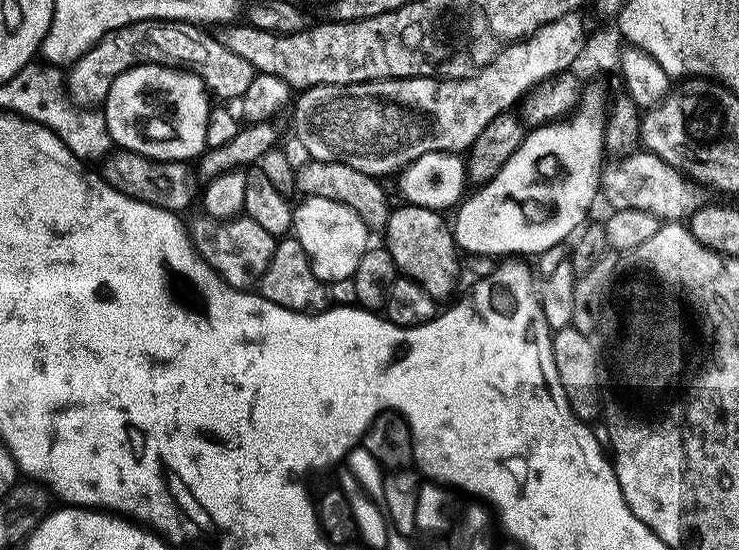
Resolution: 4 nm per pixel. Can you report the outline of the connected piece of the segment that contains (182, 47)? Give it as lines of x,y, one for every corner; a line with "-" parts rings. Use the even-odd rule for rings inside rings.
143,20
127,24
118,30
110,30
94,47
86,50
86,54
82,54
82,58
78,58
75,64
71,65
66,76
69,95
77,103
85,106
103,105
106,94
110,94
110,86
114,86
114,78
118,78
118,74
139,64
165,64
171,68
183,68
195,72
202,78
209,93
213,97
221,96
224,99
221,101
224,102
239,101
240,96
246,94
250,82
254,82
254,78
258,74
256,67
250,62
246,62
246,58
241,58
239,54
233,54
231,50
226,50
226,46
222,46
222,42
218,42
211,31
205,30
199,24
187,24
184,20

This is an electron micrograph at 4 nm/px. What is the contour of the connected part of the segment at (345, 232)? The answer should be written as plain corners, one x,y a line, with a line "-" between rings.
304,196
300,204
293,207
293,235
308,256
308,265
320,281
333,284
351,279
356,272
362,254
370,246
370,229
358,214
344,203
330,198

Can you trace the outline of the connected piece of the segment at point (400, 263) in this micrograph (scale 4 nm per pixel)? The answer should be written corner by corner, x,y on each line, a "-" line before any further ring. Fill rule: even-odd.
401,203
401,208
393,207
388,214
386,226
382,229
383,243
394,258
397,273
408,277
433,297
443,302
456,288
462,273
462,256
456,246
449,221
434,209

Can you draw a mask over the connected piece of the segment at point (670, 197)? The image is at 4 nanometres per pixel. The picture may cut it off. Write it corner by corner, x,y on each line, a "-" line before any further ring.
647,150
609,163
600,177
600,191
603,199
608,199
609,209
646,210
646,214
654,214
662,222
687,221
706,202
705,185

